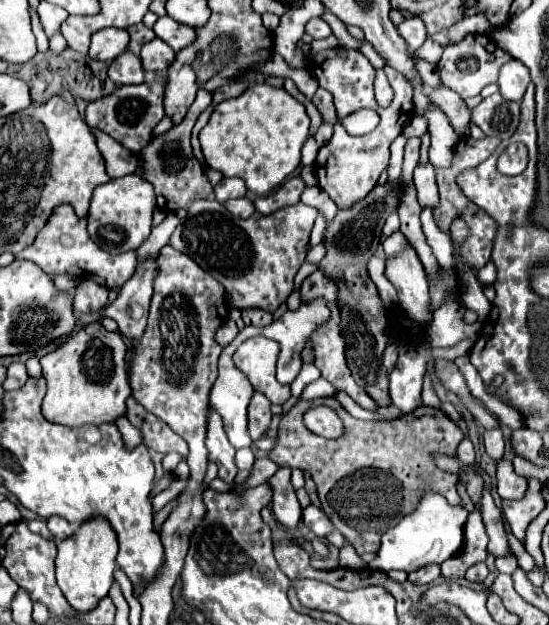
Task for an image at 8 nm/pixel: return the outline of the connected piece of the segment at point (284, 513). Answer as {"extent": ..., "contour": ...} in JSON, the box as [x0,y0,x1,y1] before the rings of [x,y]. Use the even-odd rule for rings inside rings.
{"extent":[266,467,302,529],"contour":[[[281,467],[281,473],[275,473],[266,481],[272,489],[272,513],[284,529],[296,529],[302,515],[302,507],[290,485],[290,471],[290,467]]]}

